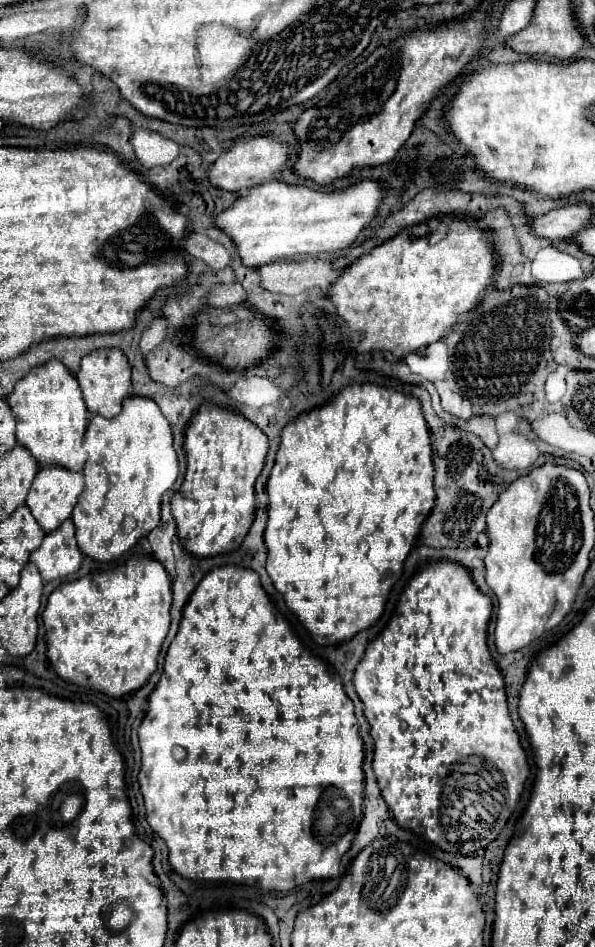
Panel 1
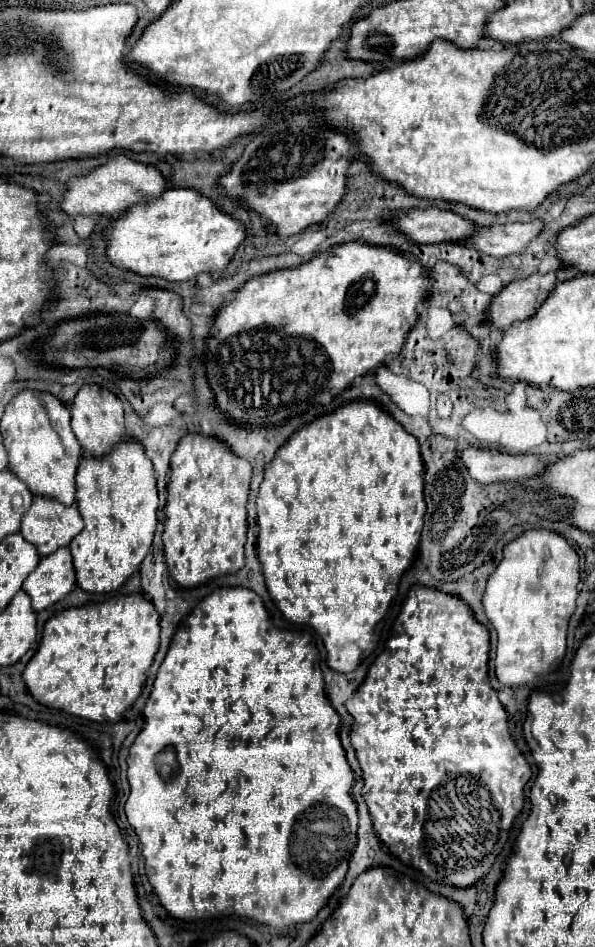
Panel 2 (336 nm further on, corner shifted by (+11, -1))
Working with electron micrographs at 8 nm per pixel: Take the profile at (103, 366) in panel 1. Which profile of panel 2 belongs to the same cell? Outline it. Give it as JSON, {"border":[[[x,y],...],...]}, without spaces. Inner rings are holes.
{"border":[[[83,385],[79,389],[79,393],[75,395],[75,401],[73,401],[73,407],[71,407],[71,417],[73,417],[71,419],[71,429],[77,437],[77,441],[81,443],[83,451],[89,453],[89,455],[105,455],[125,435],[121,399],[113,391],[109,391],[107,387]]]}

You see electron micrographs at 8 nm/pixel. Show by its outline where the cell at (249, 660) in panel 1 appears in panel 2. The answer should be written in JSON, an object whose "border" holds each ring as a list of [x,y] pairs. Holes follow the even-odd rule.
{"border":[[[219,587],[201,599],[201,603],[177,627],[167,655],[157,671],[157,679],[153,683],[153,691],[147,699],[143,715],[145,727],[129,747],[127,757],[131,795],[125,803],[125,815],[141,839],[149,883],[153,885],[161,905],[169,911],[169,915],[177,919],[203,919],[219,913],[241,915],[275,929],[311,921],[331,897],[331,893],[341,885],[347,873],[347,861],[357,843],[357,805],[351,797],[355,775],[345,759],[345,749],[339,741],[339,715],[331,707],[323,689],[323,675],[317,665],[317,645],[313,635],[307,631],[297,633],[281,631],[275,626],[269,627],[269,615],[255,591],[245,587]],[[165,745],[173,745],[175,753],[179,755],[179,775],[171,781],[163,781],[153,763],[155,755]]]}

